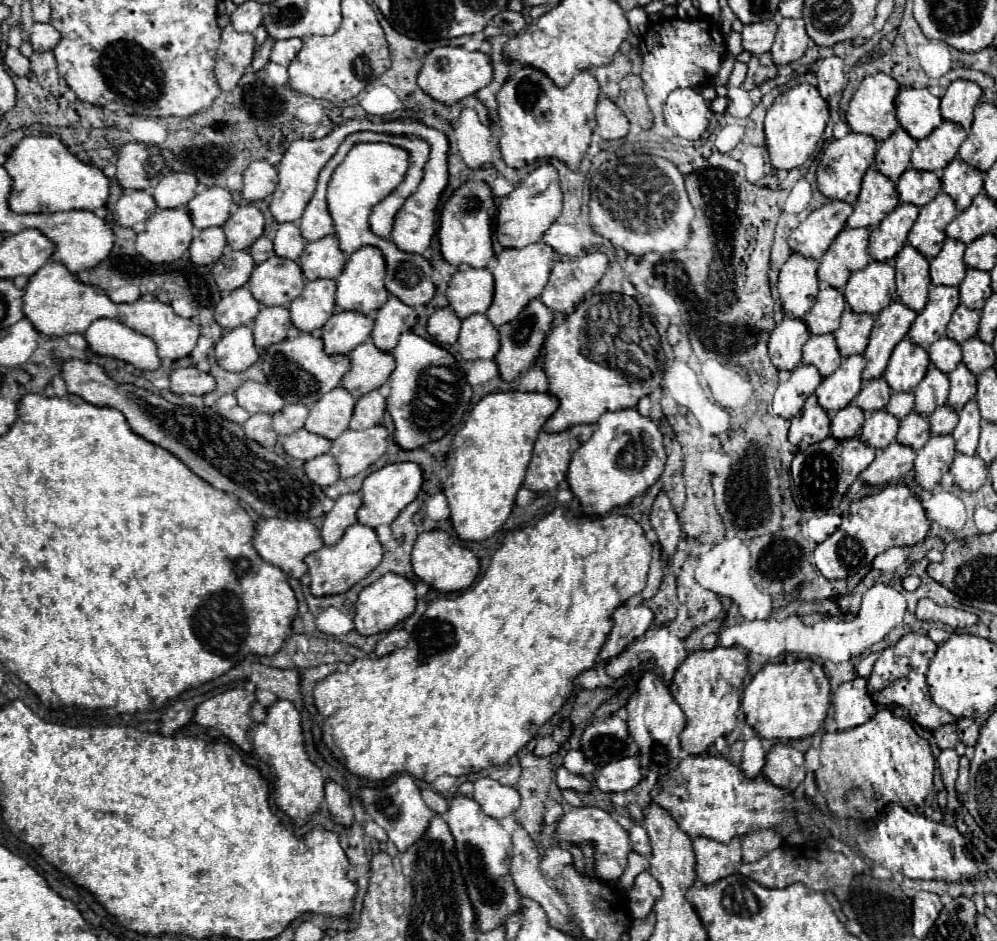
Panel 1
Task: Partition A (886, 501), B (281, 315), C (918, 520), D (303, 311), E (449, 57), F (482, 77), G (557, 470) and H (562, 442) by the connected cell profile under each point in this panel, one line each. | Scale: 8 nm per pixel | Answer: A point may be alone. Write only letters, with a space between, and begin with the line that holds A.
A C
B
D
E F
G H

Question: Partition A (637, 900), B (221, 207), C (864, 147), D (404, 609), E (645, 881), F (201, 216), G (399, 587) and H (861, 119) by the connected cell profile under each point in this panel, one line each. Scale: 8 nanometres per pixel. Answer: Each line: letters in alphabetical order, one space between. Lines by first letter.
A E
B F
C
D G
H

